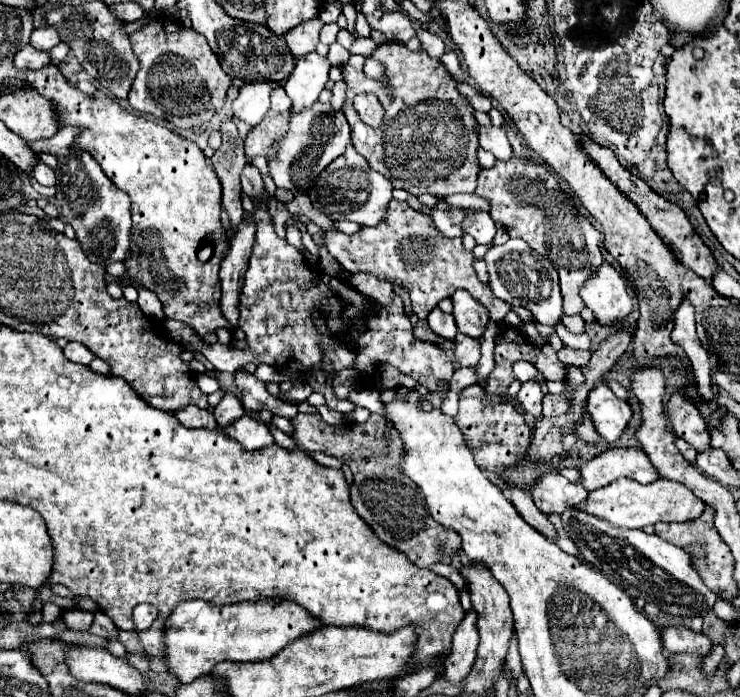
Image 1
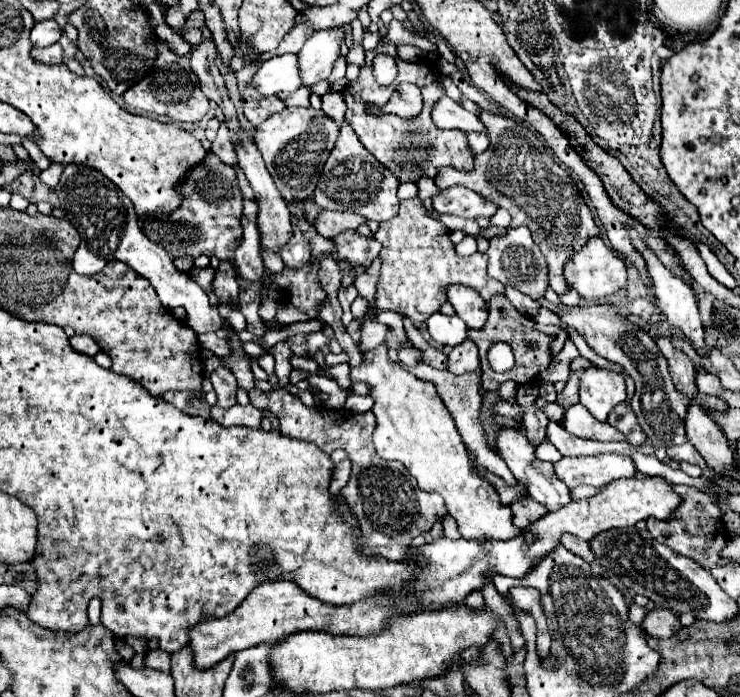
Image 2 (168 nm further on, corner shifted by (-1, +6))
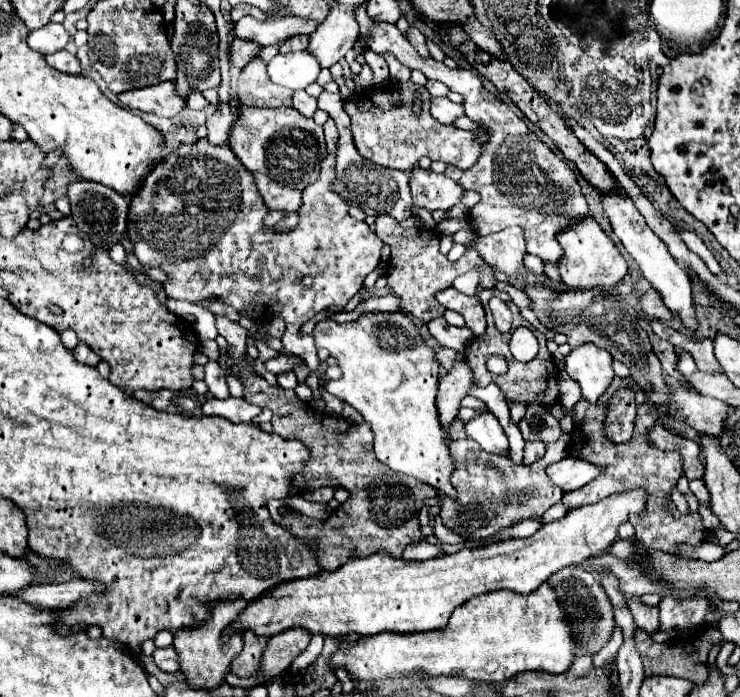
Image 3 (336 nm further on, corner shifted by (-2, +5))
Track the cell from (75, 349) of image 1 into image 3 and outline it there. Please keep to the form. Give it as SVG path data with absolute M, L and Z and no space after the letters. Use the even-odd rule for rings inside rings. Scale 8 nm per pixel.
M78 343L78 347L72 351L74 353L74 359L78 363L84 363L84 365L90 365L90 367L96 367L100 363L100 357L84 343Z

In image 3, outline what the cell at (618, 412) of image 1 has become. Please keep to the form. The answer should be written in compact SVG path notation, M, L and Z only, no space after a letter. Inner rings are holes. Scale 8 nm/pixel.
M584 343L574 347L564 361L566 373L582 387L582 397L586 397L590 403L596 403L598 397L606 393L614 377L612 355L594 343Z

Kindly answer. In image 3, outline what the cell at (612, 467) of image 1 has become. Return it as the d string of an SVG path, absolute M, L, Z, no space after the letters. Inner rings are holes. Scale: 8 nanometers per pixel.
M566 457L546 467L546 475L550 477L550 481L558 485L562 491L574 491L584 487L586 483L596 479L600 471L602 471L600 467L594 467L592 463L576 457Z

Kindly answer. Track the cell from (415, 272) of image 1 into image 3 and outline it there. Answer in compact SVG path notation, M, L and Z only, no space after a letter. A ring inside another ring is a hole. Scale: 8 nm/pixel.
M380 215L380 217L376 217L376 233L384 243L388 243L392 247L392 261L390 261L388 273L386 273L388 287L392 287L394 295L398 295L402 299L400 309L410 313L418 321L428 323L434 317L442 317L444 307L436 301L434 295L438 291L450 287L458 275L462 275L474 267L480 267L480 285L482 287L494 287L498 281L494 277L490 265L474 249L468 249L460 261L450 263L446 259L446 255L442 255L438 251L438 245L440 245L440 233L438 231L430 231L424 227L402 229L394 217Z

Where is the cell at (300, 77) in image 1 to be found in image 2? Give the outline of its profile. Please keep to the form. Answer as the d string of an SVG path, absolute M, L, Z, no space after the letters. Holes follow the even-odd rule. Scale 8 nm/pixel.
M331 28L331 30L321 30L315 32L301 52L297 54L299 58L299 70L301 70L301 80L305 88L311 88L319 80L327 80L333 62L339 56L339 42L345 38L341 28Z

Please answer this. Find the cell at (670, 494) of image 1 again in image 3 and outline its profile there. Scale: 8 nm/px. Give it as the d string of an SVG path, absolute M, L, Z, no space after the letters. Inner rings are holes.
M632 489L622 491L616 495L610 495L594 505L584 505L578 509L568 511L560 521L542 525L540 531L526 539L508 539L494 545L488 545L484 549L464 549L454 555L442 555L428 561L404 561L394 559L390 555L374 553L364 559L350 559L342 567L330 573L318 573L304 579L294 579L280 583L272 589L272 593L262 595L262 599L252 601L244 613L238 617L238 621L224 631L224 641L232 631L246 631L252 629L260 637L274 637L290 627L304 627L312 635L376 635L382 631L394 631L394 633L416 633L416 631L430 631L430 629L442 629L448 625L448 619L456 607L470 601L472 597L478 597L482 593L492 593L500 589L514 591L518 595L530 595L542 581L546 581L550 575L560 571L568 565L578 565L586 561L588 557L600 555L616 541L616 529L620 523L628 521L630 513L644 511L646 505L646 491L644 489Z

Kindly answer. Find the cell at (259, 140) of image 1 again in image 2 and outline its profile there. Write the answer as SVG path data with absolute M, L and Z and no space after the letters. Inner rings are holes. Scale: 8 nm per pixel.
M249 84L247 88L241 92L241 100L243 100L243 110L245 110L245 116L247 120L257 128L261 122L265 122L265 118L273 116L275 112L283 110L285 104L277 98L277 96L269 96L269 98L263 98L259 96Z

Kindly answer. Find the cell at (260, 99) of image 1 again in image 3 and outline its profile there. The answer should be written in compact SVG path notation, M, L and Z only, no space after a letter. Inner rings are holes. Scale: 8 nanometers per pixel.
M308 51L276 55L268 63L268 77L272 83L288 87L288 89L306 89L310 83L316 81L320 73L318 61Z

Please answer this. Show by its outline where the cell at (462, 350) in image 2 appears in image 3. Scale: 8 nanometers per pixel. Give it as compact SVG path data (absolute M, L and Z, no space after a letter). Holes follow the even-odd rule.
M458 355L458 361L454 365L452 371L448 371L438 385L438 395L436 395L436 403L438 403L438 419L442 421L444 427L450 427L450 423L454 421L458 409L460 409L460 401L462 397L466 397L468 387L472 387L472 371L466 365L466 359L462 355Z

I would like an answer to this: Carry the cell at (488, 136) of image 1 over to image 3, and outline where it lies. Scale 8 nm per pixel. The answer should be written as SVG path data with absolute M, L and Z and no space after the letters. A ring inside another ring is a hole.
M432 97L430 101L430 113L434 119L438 119L444 125L450 125L456 117L464 115L462 105L452 103L448 97Z

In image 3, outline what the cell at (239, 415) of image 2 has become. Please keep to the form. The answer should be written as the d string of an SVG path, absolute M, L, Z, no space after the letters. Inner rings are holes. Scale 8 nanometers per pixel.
M228 397L228 399L208 399L202 407L204 415L220 415L224 419L230 419L232 423L244 423L244 421L252 421L258 413L260 407L246 403L244 399L236 399L236 397Z

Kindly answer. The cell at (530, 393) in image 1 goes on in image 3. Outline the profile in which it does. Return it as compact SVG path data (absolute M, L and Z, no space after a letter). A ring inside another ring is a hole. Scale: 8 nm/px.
M540 441L526 443L526 447L524 447L524 461L522 461L522 465L532 465L534 461L538 461L538 459L544 455L544 449L546 449L546 445L544 445L544 443L540 443Z

